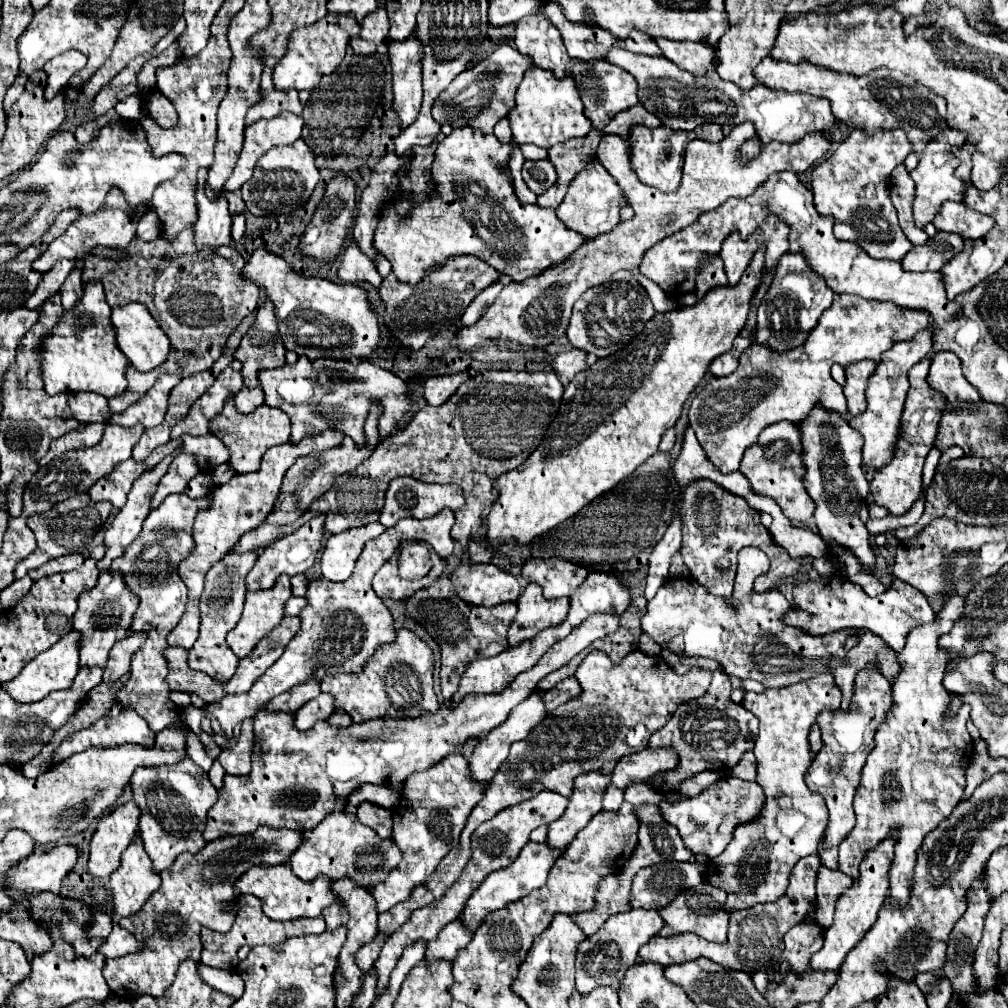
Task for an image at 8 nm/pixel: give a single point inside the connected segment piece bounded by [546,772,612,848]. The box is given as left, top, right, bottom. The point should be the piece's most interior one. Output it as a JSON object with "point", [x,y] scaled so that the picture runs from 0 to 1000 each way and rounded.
{"point":[583,782]}

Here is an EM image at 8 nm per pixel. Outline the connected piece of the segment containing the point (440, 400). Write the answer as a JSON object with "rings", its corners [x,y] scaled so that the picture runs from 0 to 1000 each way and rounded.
{"rings":[[[452,369],[452,371],[438,371],[438,373],[427,373],[421,377],[421,395],[427,403],[440,401],[458,379],[462,379],[466,373],[464,369]]]}

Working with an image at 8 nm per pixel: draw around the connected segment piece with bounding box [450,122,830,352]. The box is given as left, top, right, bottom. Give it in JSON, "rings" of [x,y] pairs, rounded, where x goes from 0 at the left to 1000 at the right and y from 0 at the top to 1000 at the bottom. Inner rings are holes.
{"rings":[[[744,121],[732,123],[714,143],[702,143],[698,139],[685,139],[681,143],[681,161],[677,171],[677,183],[671,190],[659,192],[651,187],[639,185],[631,171],[625,167],[625,145],[621,139],[609,133],[601,133],[595,139],[591,157],[603,169],[603,173],[613,179],[617,190],[621,192],[625,204],[629,206],[629,216],[615,220],[607,230],[581,238],[560,262],[544,266],[544,270],[524,276],[520,280],[504,280],[482,312],[468,323],[456,325],[454,333],[448,337],[448,345],[456,349],[480,345],[482,337],[506,337],[526,345],[540,345],[552,335],[560,333],[563,325],[563,313],[567,312],[569,300],[587,284],[599,282],[613,268],[633,268],[639,252],[661,234],[688,222],[694,212],[712,206],[722,196],[744,194],[764,173],[784,169],[796,173],[808,161],[819,155],[823,149],[823,135],[815,131],[800,133],[790,143],[756,143],[754,153],[742,161],[736,159],[734,147],[740,139],[750,137],[750,129]]]}

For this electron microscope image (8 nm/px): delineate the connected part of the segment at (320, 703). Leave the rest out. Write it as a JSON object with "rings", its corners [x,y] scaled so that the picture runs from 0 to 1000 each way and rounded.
{"rings":[[[317,688],[315,692],[310,692],[294,706],[294,722],[306,724],[317,714],[325,714],[325,710],[331,706],[331,692],[329,688]]]}

